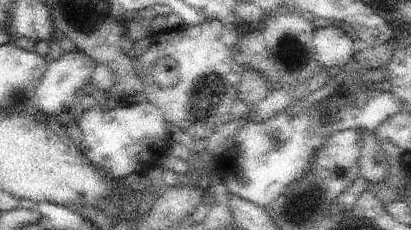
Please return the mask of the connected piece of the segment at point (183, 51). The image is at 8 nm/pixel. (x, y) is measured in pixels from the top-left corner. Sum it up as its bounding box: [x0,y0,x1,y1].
[137,20,244,139]

